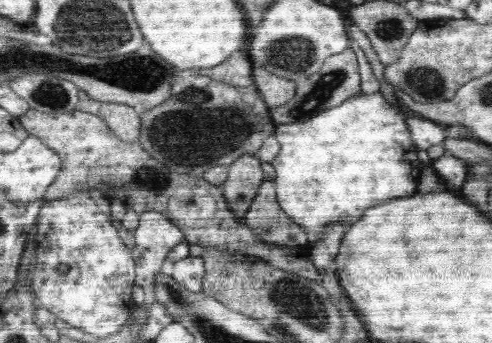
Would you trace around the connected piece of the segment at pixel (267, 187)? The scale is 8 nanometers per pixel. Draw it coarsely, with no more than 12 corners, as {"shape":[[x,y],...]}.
{"shape":[[261,182],[245,222],[260,241],[299,247],[312,237]]}

